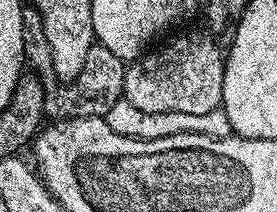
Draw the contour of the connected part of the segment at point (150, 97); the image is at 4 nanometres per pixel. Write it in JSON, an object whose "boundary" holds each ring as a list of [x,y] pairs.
{"boundary":[[[187,30],[172,42],[165,43],[160,50],[152,49],[132,61],[123,71],[123,98],[135,108],[141,108],[141,112],[150,114],[189,112],[189,116],[205,116],[205,112],[220,109],[225,54],[215,43],[216,35],[203,30]]]}

